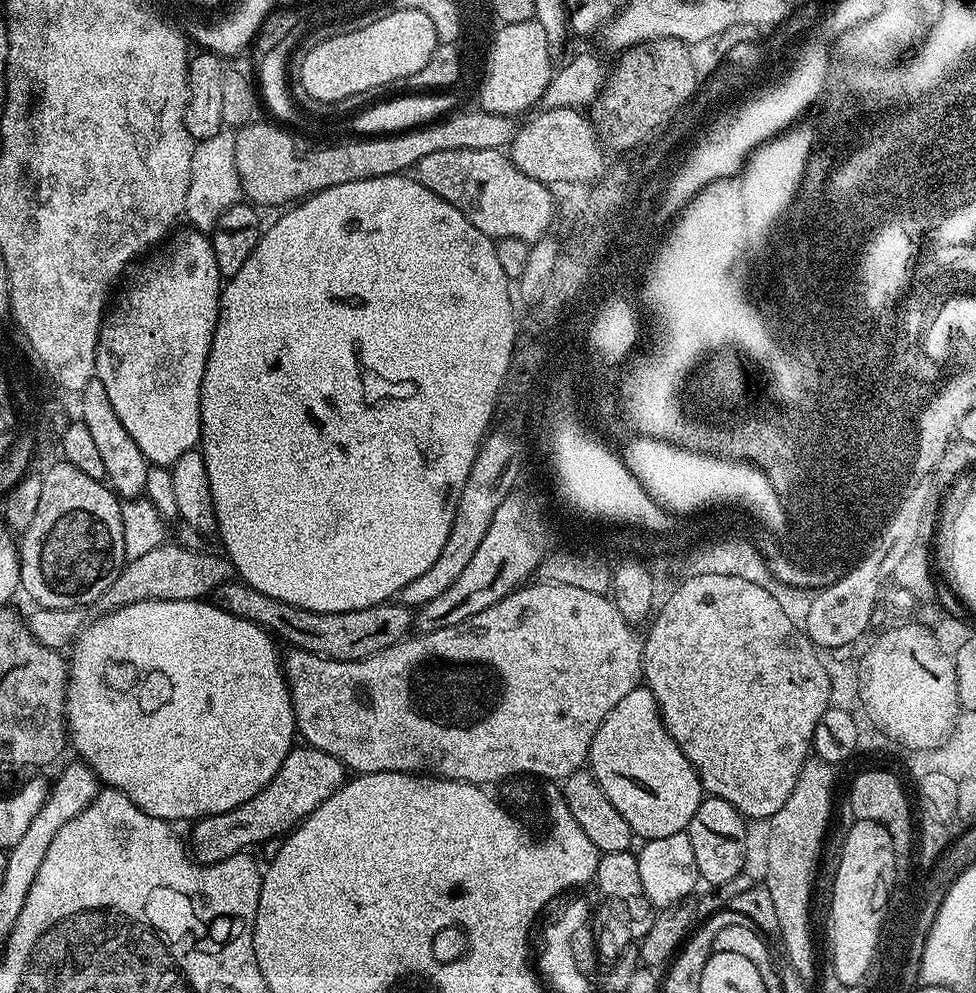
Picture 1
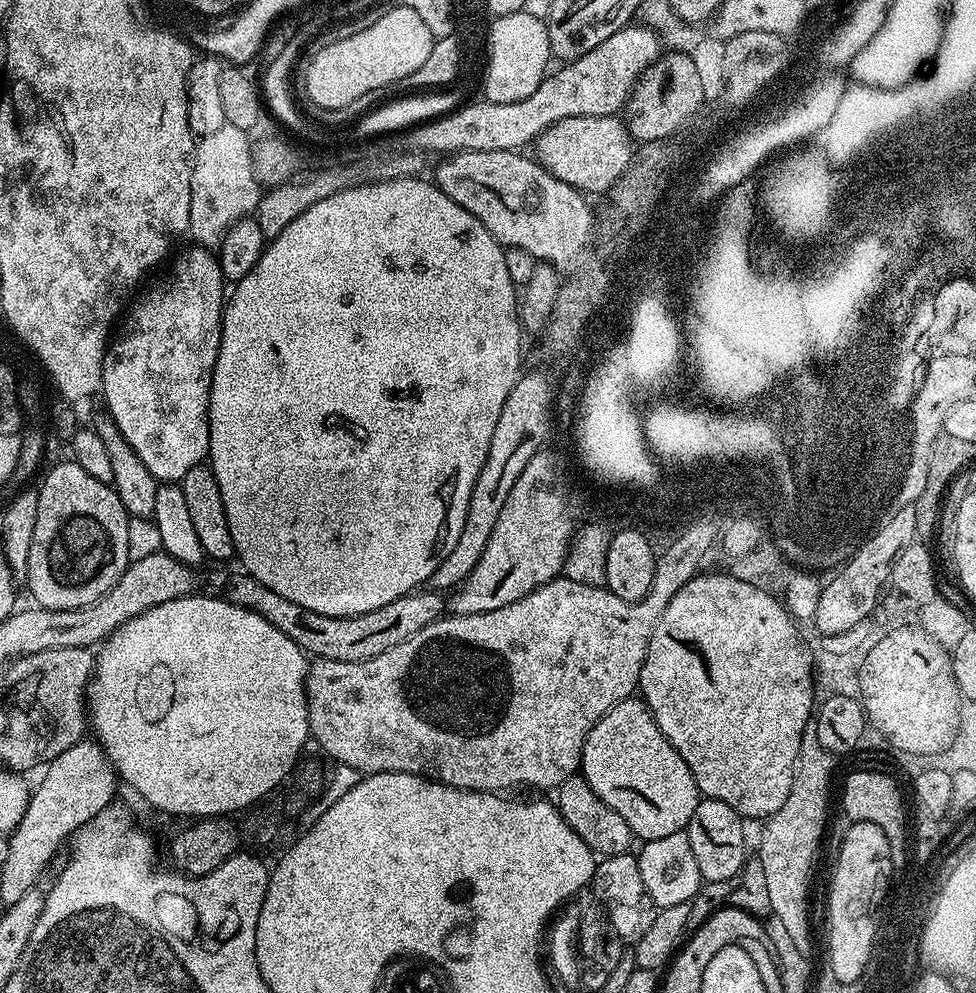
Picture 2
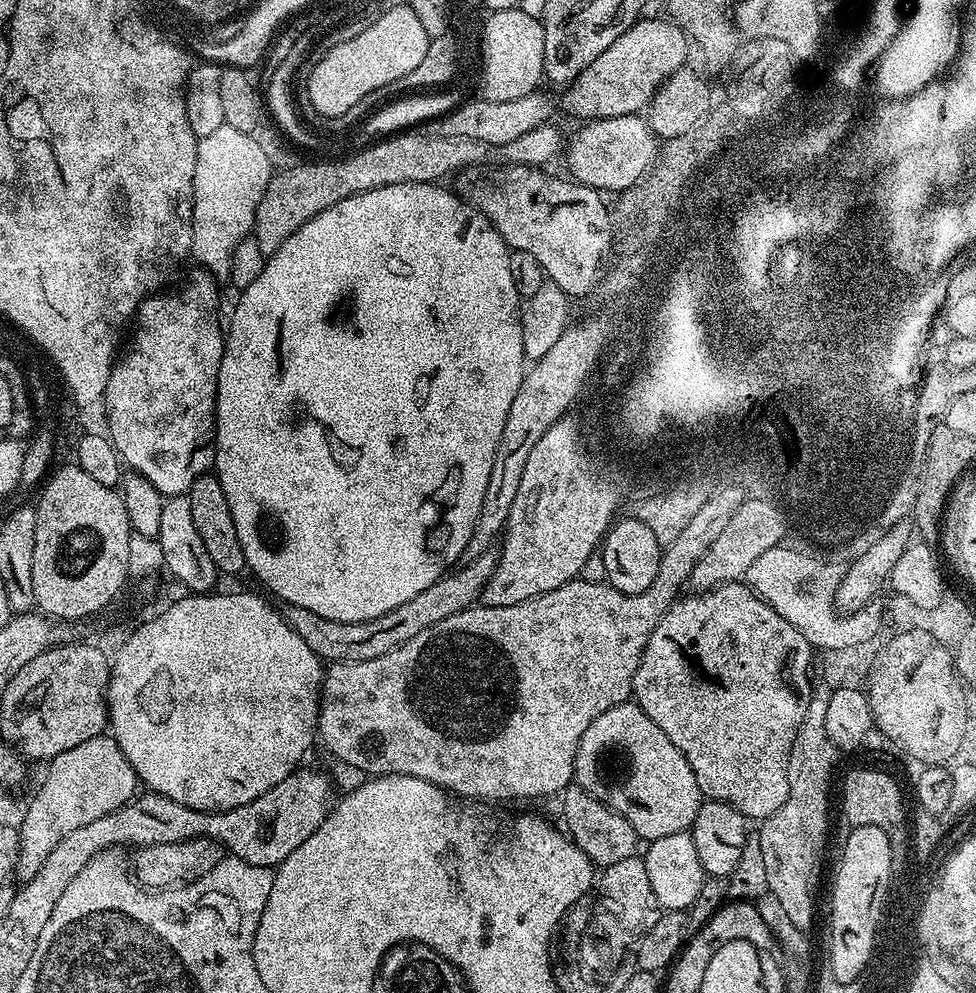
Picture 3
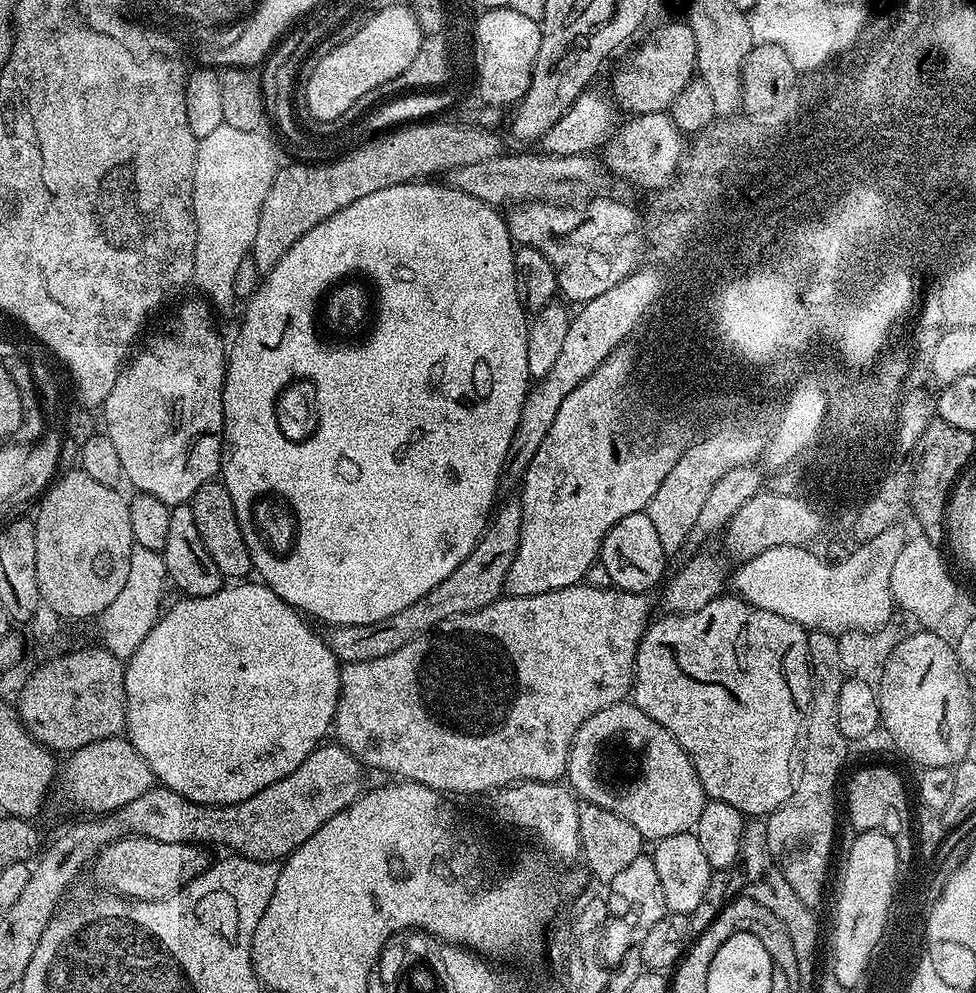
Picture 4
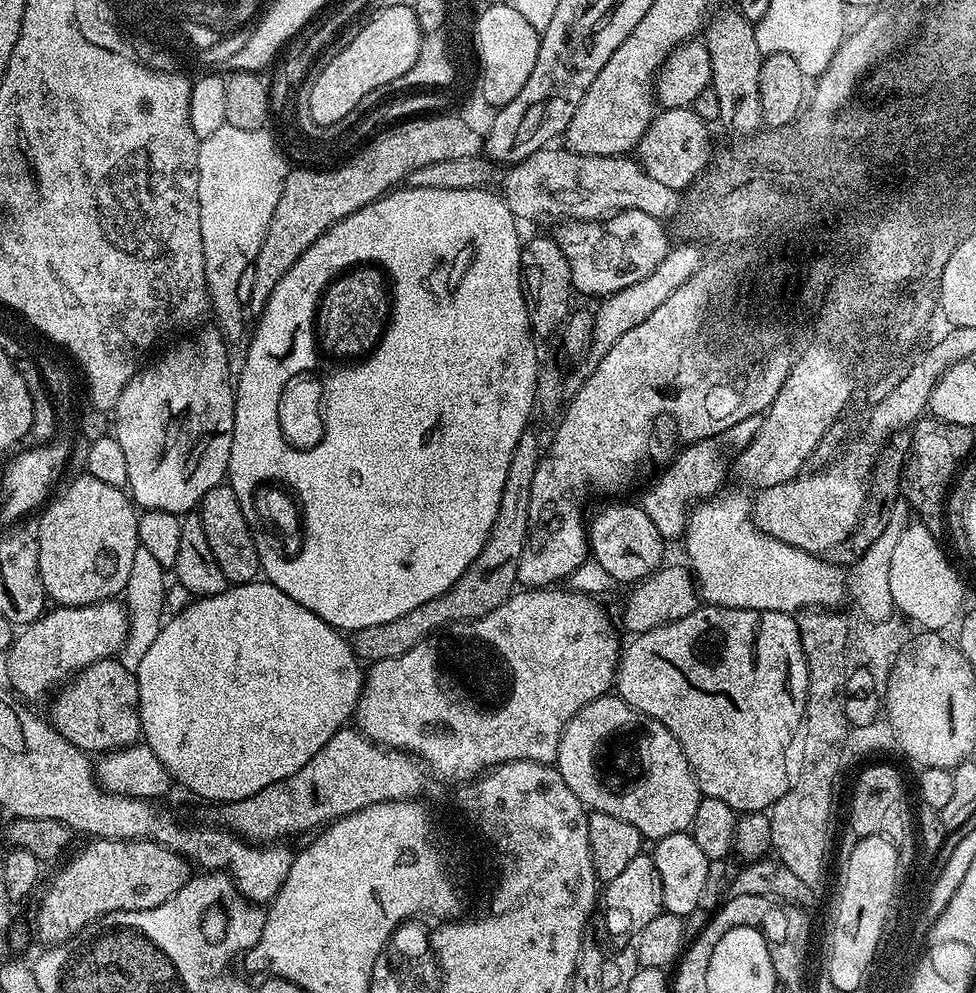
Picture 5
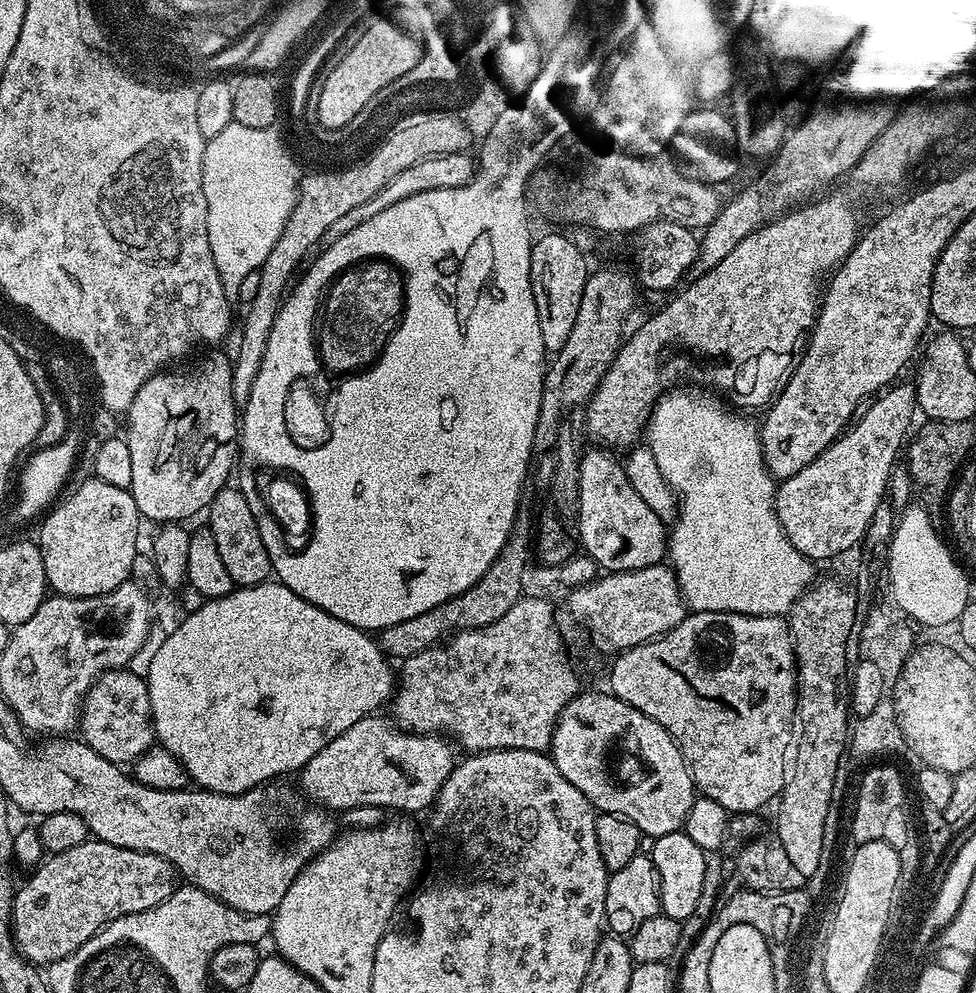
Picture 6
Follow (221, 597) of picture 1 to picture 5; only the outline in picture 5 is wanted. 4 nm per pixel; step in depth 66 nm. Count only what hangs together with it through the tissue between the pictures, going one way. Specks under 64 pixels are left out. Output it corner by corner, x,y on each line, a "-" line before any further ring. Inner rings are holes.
527,446
516,448
511,458
510,471
506,476
498,518
491,528
490,538
487,539
482,553
467,568
466,573
462,574
462,578
454,582
450,590
446,590
438,598
430,598
430,602
422,602
422,606
410,610
410,614
394,618
394,622
382,622
382,626
366,626
366,630
354,633
350,643
361,661
375,662
398,658
398,654
406,654
410,646
418,646
418,642
425,640
430,633
439,632
450,624
485,616
513,595
518,584
517,568
528,536
530,485
541,455
541,449

